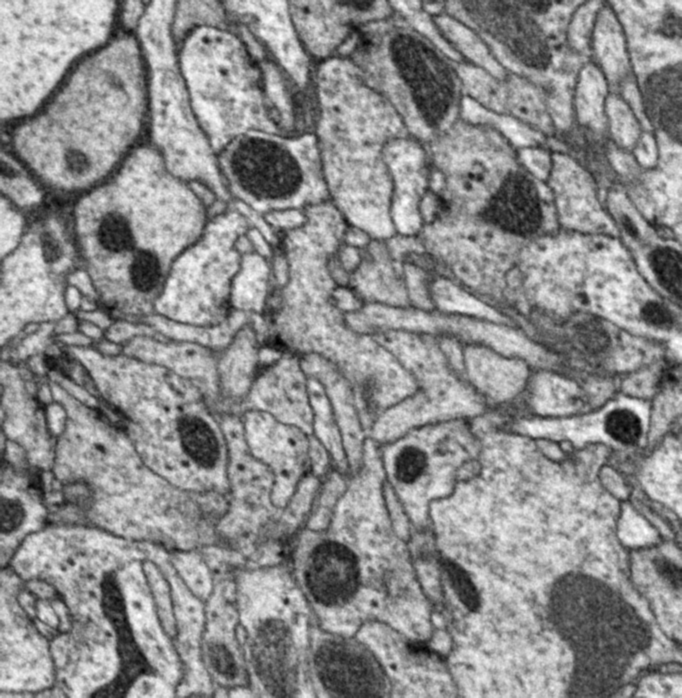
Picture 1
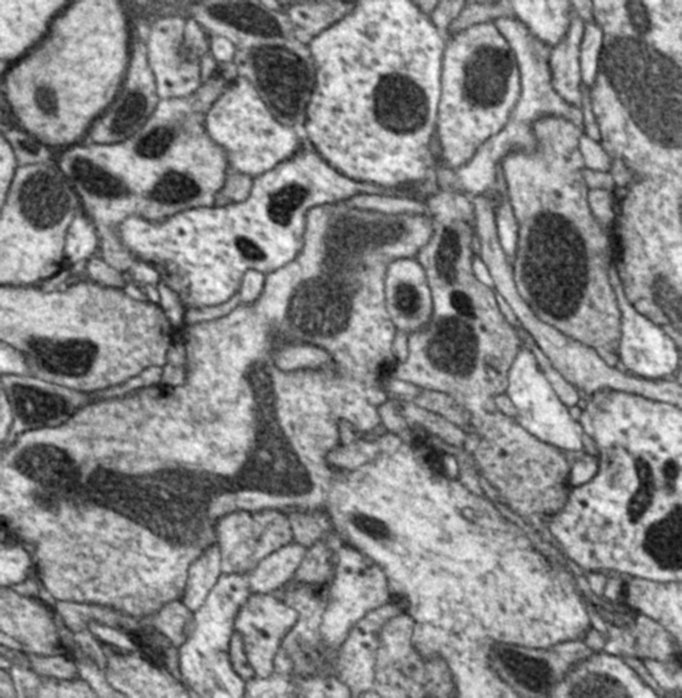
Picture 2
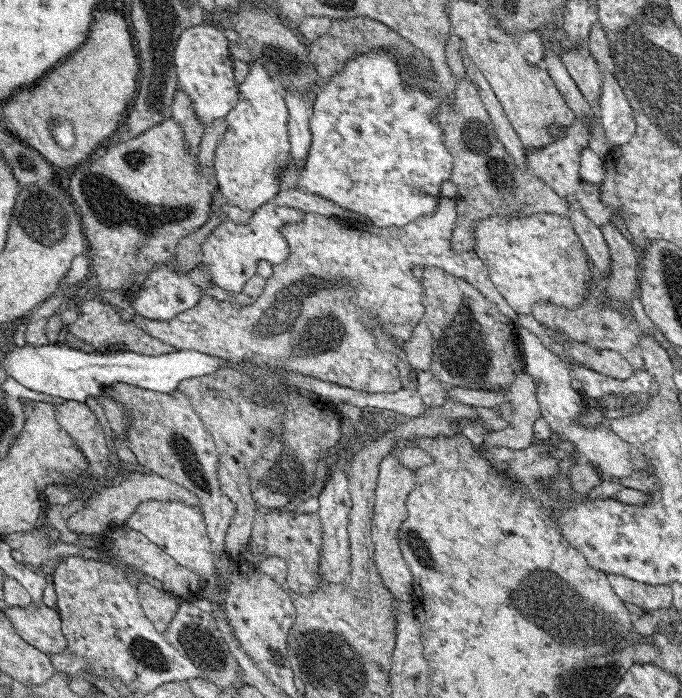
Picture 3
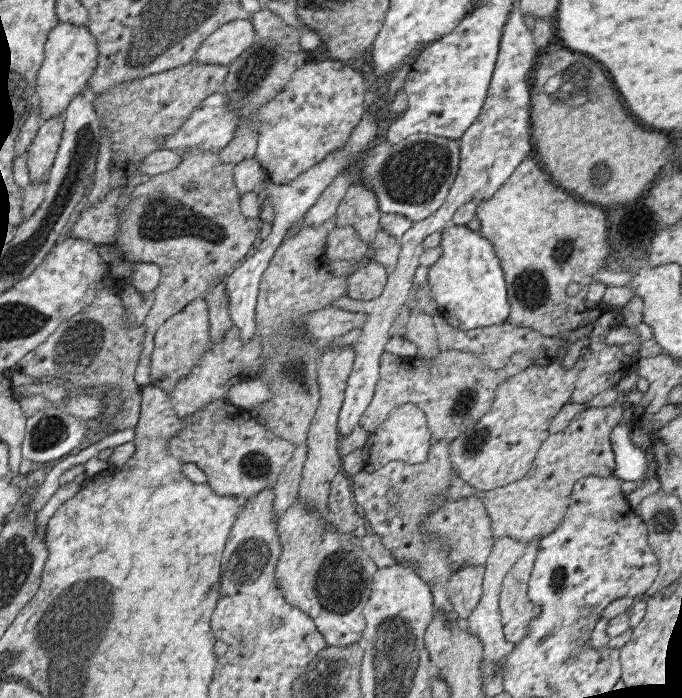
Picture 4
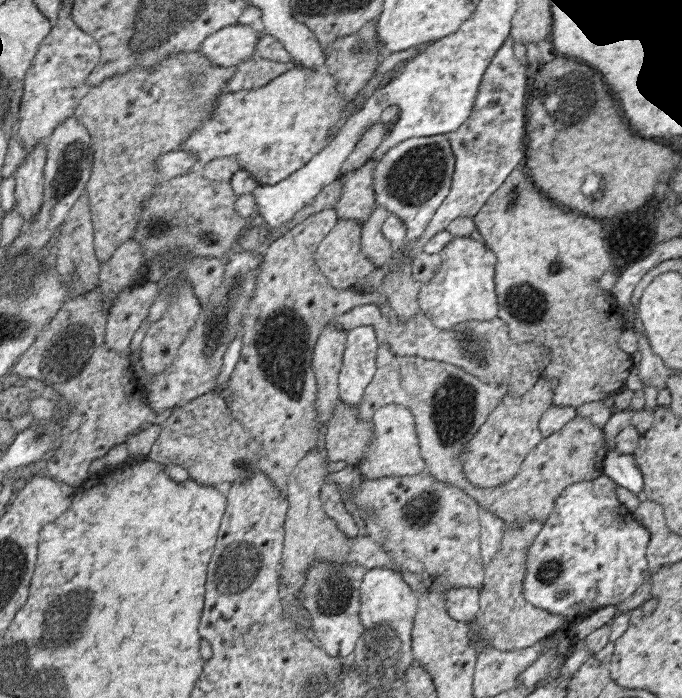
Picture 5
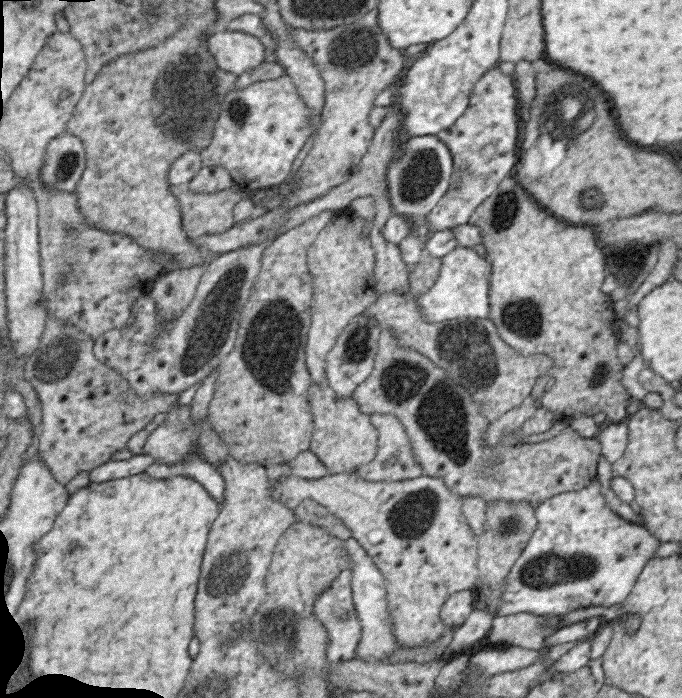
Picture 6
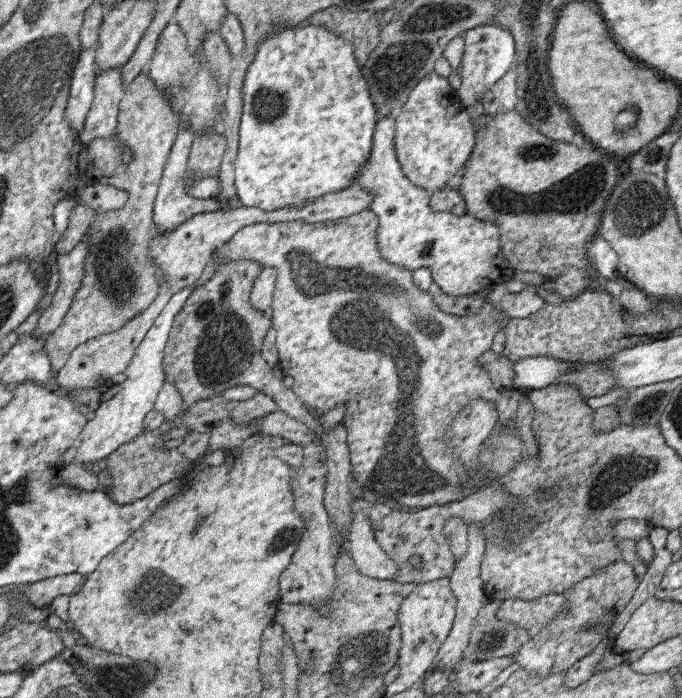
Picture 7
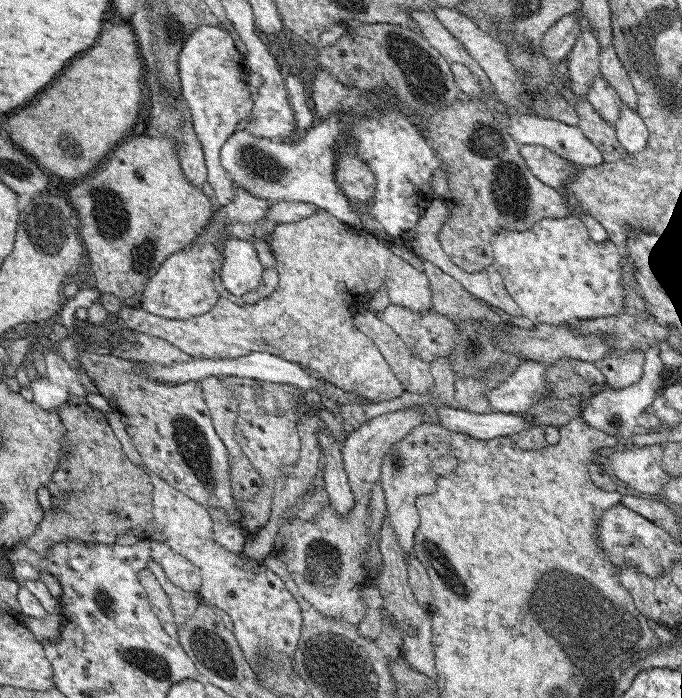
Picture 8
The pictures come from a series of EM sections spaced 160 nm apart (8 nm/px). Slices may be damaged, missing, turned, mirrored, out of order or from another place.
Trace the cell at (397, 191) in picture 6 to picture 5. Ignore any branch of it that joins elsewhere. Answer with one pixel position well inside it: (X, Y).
(410, 179)

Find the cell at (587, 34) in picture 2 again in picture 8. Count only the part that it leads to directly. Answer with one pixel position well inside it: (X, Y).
(631, 132)

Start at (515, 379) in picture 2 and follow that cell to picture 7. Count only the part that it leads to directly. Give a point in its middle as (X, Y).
(119, 419)

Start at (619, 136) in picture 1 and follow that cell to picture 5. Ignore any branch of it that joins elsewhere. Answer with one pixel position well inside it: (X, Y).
(28, 178)

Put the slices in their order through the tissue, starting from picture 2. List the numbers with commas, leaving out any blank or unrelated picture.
2, 7, 3, 8, 1, 4, 5, 6

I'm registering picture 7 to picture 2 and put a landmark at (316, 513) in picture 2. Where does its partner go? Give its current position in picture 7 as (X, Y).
(365, 513)

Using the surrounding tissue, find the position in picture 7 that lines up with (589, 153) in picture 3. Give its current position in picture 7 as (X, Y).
(92, 153)

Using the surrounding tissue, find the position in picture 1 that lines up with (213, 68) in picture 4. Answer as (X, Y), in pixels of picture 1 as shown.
(468, 68)

